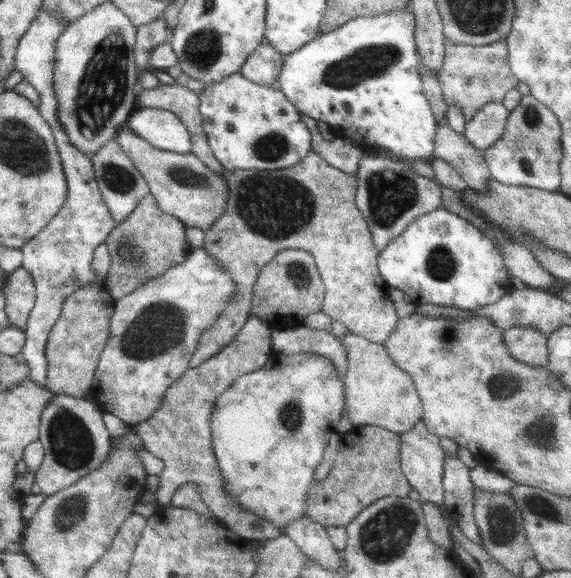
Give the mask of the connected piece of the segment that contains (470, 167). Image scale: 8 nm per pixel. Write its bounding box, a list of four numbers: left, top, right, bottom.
[433,125,492,193]

